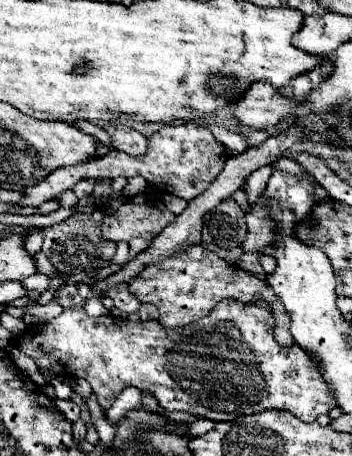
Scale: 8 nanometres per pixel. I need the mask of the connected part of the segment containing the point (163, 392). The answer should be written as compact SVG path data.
M224 300L208 316L200 318L192 326L176 330L164 328L156 320L124 322L112 314L92 318L82 306L72 306L66 308L58 318L46 322L40 332L26 330L22 340L16 336L16 346L26 356L30 356L38 368L46 368L58 376L62 374L68 378L88 380L104 410L114 404L116 396L124 388L134 386L140 392L150 392L168 412L190 412L212 422L236 420L262 410L292 412L302 422L314 422L320 414L328 414L336 402L332 402L332 394L328 394L328 386L324 386L324 378L320 378L320 372L310 362L308 354L304 354L304 350L298 346L282 348L274 340L272 330L274 316L270 314L268 304L262 300L254 304Z

